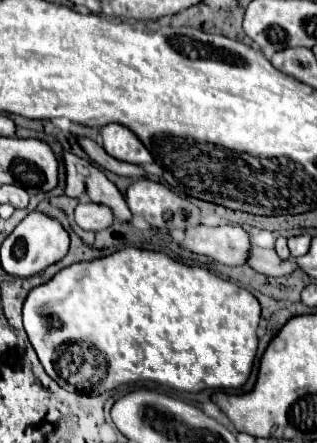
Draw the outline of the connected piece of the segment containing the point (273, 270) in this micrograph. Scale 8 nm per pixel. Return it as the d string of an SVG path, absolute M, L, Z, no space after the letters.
M253 247L249 251L249 257L247 257L247 265L257 271L257 273L263 273L263 275L269 275L269 277L281 277L281 275L289 275L295 265L291 261L281 261L275 253L275 249L259 249L259 247Z

